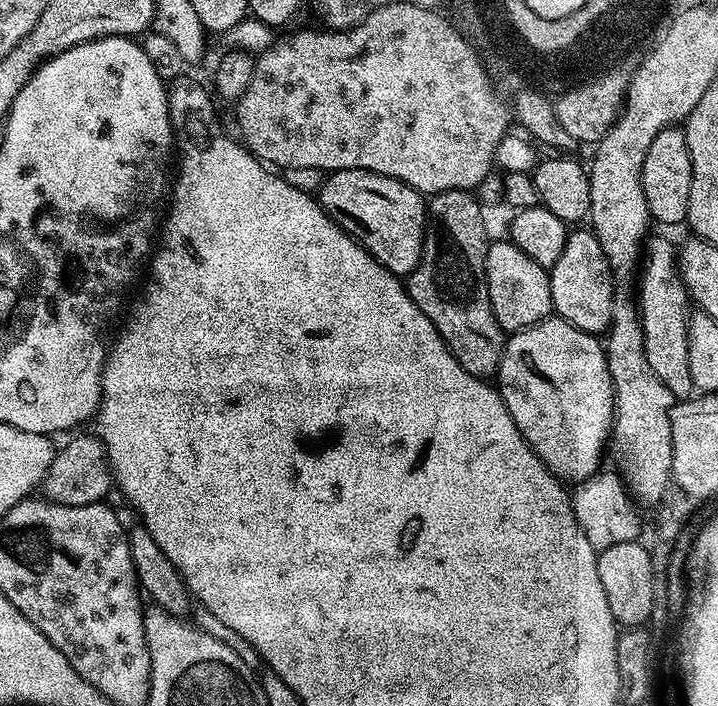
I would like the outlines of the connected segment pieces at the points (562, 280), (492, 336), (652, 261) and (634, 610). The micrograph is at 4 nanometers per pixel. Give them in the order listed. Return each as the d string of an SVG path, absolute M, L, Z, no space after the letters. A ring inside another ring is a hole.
M584 226L569 231L562 256L550 269L550 294L553 313L559 319L570 322L583 332L607 333L612 325L614 277L595 232Z
M446 190L431 197L426 208L436 220L444 223L444 228L425 227L424 245L418 266L410 273L406 280L406 287L410 298L434 322L438 334L444 339L444 345L452 351L454 358L466 371L481 378L492 378L500 371L500 359L504 353L506 333L498 326L498 318L494 318L494 310L490 306L488 283L484 273L484 263L488 253L490 235L484 225L484 212L480 209L481 201L476 200L468 190Z
M654 236L643 245L642 267L638 272L638 280L640 276L638 311L646 346L646 358L654 374L658 374L658 378L662 378L664 385L672 391L673 397L677 401L687 400L694 392L690 378L688 345L690 297L684 280L680 277L677 245L675 243L672 245L670 241L663 240L660 236Z
M639 539L618 542L609 549L598 552L598 578L602 578L602 590L606 590L606 602L610 602L610 614L614 614L617 625L625 629L647 625L652 618L652 607L658 589L654 582L652 554L641 545Z

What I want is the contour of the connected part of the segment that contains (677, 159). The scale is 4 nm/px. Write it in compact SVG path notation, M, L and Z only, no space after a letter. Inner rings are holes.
M673 126L662 130L650 142L646 158L642 162L642 194L646 194L648 215L660 224L681 224L688 219L690 206L690 182L692 181L692 159L683 127Z

